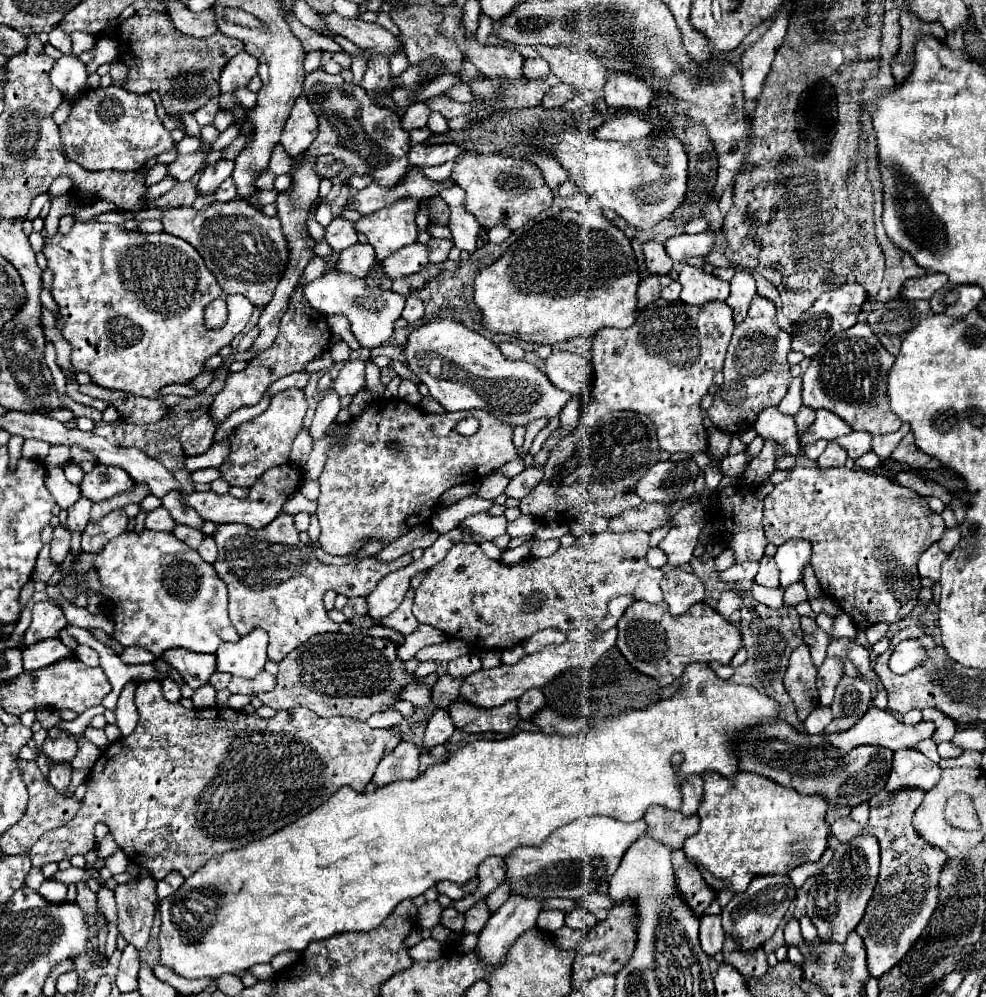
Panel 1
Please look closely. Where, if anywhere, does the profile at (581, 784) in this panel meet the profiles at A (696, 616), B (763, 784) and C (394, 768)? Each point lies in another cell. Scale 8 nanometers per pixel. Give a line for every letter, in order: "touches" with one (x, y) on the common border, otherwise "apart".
A: touches (691, 663)
B: touches (722, 774)
C: touches (397, 780)

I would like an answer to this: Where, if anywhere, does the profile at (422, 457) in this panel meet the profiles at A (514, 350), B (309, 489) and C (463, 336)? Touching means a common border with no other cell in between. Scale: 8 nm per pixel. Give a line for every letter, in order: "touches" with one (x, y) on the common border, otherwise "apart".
A: apart
B: touches (319, 489)
C: touches (483, 410)

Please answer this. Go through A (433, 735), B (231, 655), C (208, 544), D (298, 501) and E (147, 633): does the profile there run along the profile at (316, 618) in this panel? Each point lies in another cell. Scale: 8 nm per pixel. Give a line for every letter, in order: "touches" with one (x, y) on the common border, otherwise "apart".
A: apart
B: touches (267, 636)
C: touches (216, 549)
D: touches (287, 513)
E: touches (228, 599)

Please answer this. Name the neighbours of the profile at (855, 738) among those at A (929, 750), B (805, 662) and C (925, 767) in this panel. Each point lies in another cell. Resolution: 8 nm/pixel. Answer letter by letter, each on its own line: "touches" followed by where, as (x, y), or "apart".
A: touches (922, 740)
B: apart
C: touches (903, 748)

